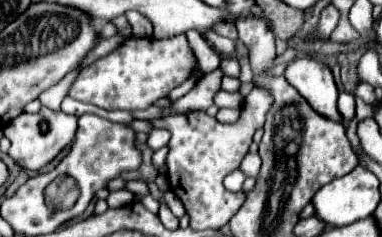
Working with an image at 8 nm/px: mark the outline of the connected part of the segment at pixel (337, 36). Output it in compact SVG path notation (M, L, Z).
M343 17L343 21L339 23L339 27L333 31L331 41L335 41L335 43L351 43L351 41L357 41L359 37L361 37L361 35L351 27L349 19Z

